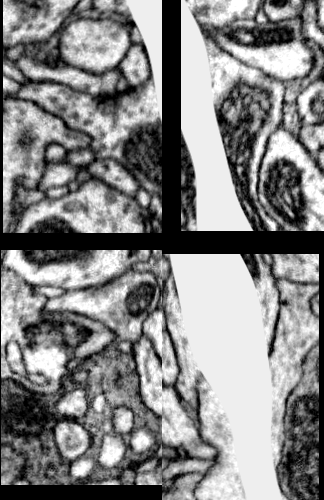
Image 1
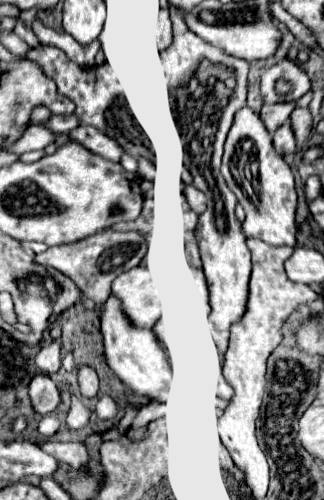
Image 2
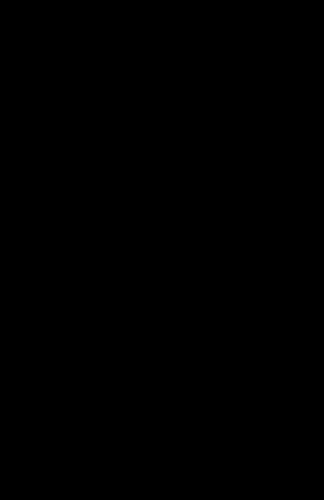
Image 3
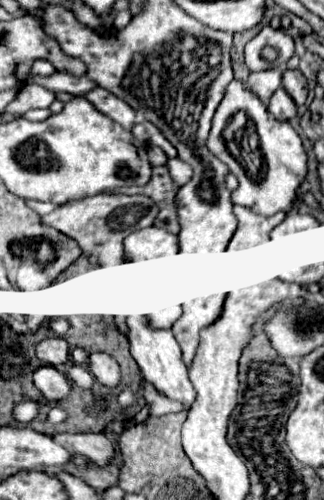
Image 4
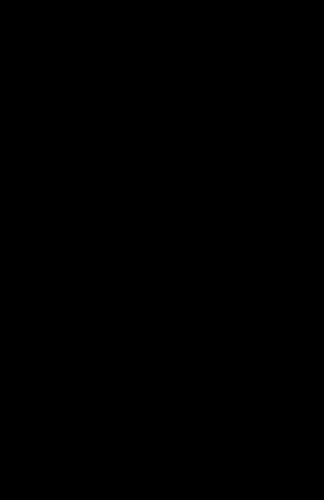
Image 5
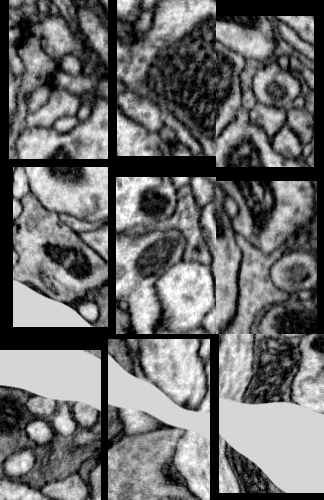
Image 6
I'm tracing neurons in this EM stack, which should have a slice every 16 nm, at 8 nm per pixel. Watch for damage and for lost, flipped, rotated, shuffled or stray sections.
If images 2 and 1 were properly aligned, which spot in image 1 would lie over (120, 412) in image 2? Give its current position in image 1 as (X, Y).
(153, 444)

